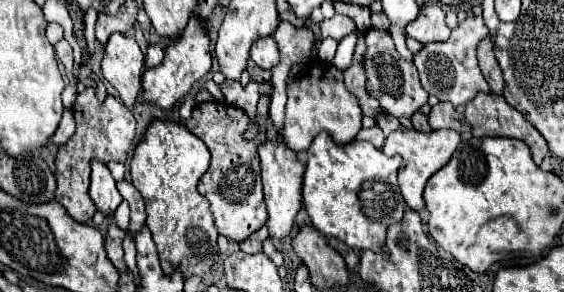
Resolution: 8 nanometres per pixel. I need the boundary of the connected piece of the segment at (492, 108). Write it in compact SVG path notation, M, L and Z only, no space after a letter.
M477 93L473 97L471 103L465 103L461 107L463 115L465 115L465 121L471 125L473 129L473 137L513 137L513 139L521 139L529 145L529 149L533 151L533 161L537 165L541 165L543 157L547 155L547 143L543 139L543 135L527 125L529 121L515 109L511 109L511 105L507 105L507 101L501 97L501 95L491 95L491 93Z

